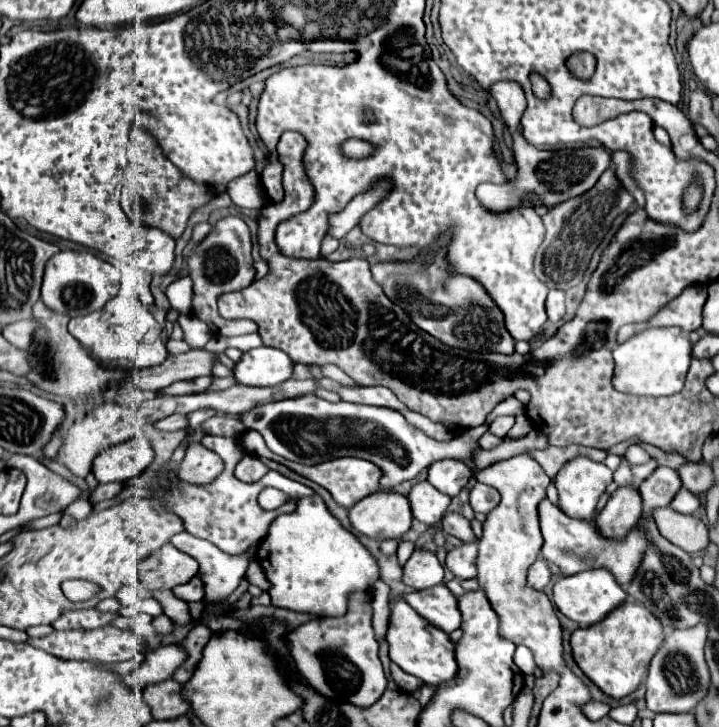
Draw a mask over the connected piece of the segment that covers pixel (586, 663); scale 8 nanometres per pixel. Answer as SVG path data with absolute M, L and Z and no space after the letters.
M625 601L623 605L619 605L619 609L615 609L615 613L607 615L603 621L587 629L577 629L571 635L571 651L575 663L605 695L613 699L623 699L641 685L641 681L647 675L649 661L657 653L661 643L663 643L663 627L659 625L659 621L655 621L655 615L649 609L643 609L643 605L639 605L637 601Z

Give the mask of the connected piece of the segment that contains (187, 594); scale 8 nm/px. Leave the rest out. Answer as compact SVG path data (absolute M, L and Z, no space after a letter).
M193 577L187 585L179 585L179 587L175 587L173 593L175 593L179 599L187 601L187 603L191 603L191 601L201 601L201 599L205 597L203 581L201 581L199 577Z

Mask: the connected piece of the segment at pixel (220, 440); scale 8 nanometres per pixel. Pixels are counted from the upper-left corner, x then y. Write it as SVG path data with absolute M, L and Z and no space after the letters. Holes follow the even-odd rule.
M205 435L201 440L201 444L205 445L207 449L215 451L225 463L225 471L209 485L189 485L189 483L181 483L177 489L167 489L163 493L163 497L159 497L161 501L167 501L167 505L171 505L171 511L181 517L185 531L189 531L195 537L203 537L207 541L211 541L213 545L217 545L223 553L229 555L239 555L245 553L253 543L257 543L259 539L263 539L267 535L267 527L273 521L273 517L281 515L281 513L291 513L297 507L297 501L301 497L313 495L315 491L309 489L307 485L301 485L297 481L291 481L287 477L283 477L277 471L269 471L265 475L265 479L261 479L259 483L243 483L239 481L233 471L235 465L241 461L243 457L243 449L239 449L239 443L233 437L211 437ZM265 487L275 487L279 491L283 491L289 501L273 511L265 511L259 507L257 503L257 495L265 489ZM207 531L211 533L211 537L207 537Z

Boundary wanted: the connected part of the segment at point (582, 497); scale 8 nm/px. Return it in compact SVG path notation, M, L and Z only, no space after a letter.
M587 457L567 461L553 479L563 513L573 519L593 519L595 505L611 481L611 469Z

